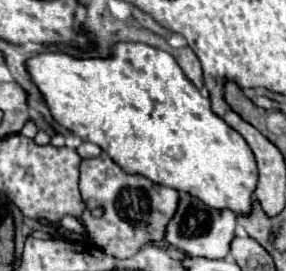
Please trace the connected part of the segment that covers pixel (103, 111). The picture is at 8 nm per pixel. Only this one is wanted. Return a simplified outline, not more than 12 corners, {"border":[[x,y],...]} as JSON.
{"border":[[165,50],[25,62],[127,174],[247,214],[249,144]]}

